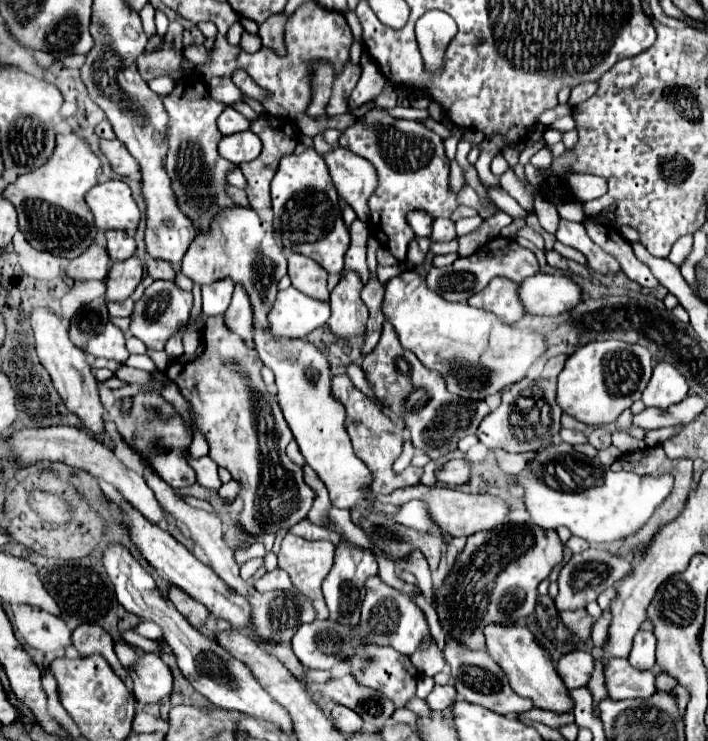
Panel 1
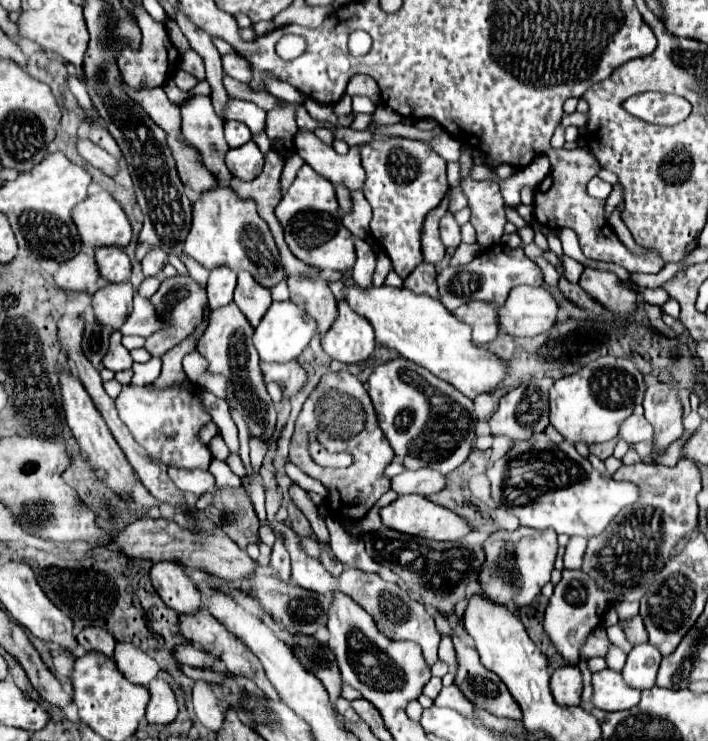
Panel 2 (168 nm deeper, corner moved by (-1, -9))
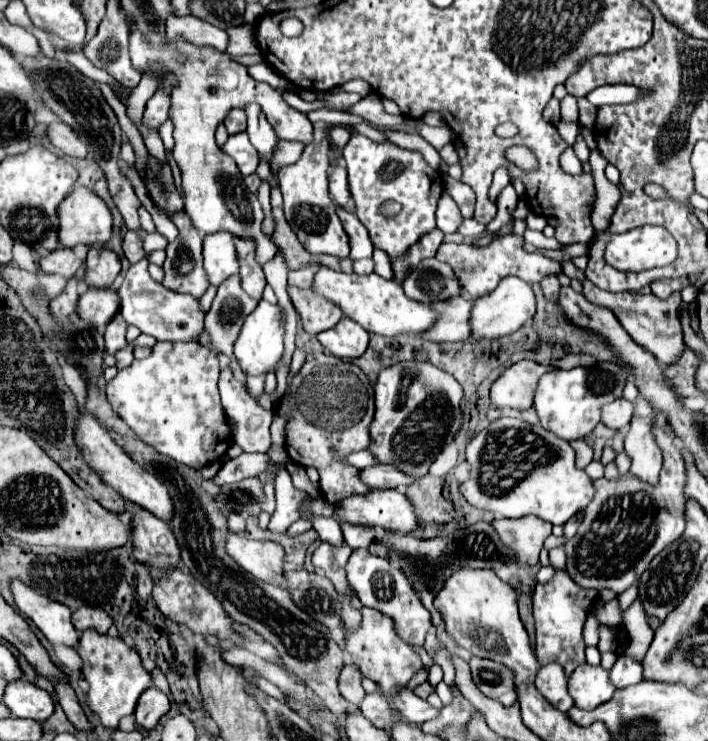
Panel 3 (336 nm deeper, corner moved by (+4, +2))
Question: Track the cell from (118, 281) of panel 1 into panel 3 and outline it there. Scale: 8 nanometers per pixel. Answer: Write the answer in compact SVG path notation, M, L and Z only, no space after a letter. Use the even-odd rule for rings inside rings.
M88 289L80 299L76 313L82 321L90 323L92 327L104 327L120 309L120 299L116 297L114 289Z

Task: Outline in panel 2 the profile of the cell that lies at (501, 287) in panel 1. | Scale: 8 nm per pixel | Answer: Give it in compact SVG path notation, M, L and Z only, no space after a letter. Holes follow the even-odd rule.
M469 302L457 308L453 314L473 328L473 340L477 340L477 344L487 344L499 336L497 304Z

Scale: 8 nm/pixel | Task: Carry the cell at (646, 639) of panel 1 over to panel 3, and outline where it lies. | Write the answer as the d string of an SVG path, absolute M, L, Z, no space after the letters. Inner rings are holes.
M618 657L614 667L610 669L610 683L616 689L626 689L630 685L640 683L642 677L642 663L634 661L632 657Z

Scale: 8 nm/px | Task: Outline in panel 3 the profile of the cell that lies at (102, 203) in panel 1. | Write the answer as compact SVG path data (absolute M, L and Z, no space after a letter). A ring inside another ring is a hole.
M86 187L74 189L60 205L58 205L58 243L60 247L76 247L76 245L104 245L112 235L112 215L106 203Z

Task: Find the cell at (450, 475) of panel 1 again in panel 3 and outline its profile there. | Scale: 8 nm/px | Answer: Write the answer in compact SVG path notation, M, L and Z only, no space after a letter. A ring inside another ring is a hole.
M372 465L366 469L360 469L360 479L370 489L394 489L398 485L408 485L412 479L404 473L400 473L394 465Z

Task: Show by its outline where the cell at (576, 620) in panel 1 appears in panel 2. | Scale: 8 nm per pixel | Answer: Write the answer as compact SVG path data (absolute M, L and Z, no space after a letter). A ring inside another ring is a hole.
M595 628L595 630L587 636L585 644L581 646L579 656L581 656L583 660L595 658L595 656L605 656L609 644L611 644L611 642L609 642L609 638L607 638L607 634L605 634L605 628Z

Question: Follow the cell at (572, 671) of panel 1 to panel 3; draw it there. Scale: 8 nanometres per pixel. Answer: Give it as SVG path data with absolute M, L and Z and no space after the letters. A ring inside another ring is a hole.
M544 665L538 671L536 681L534 681L540 695L562 713L574 705L572 697L568 695L566 683L568 683L568 677L564 677L564 671L560 669L560 665Z

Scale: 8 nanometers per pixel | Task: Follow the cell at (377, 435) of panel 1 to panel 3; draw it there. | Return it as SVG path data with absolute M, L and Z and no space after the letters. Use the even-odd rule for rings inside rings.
M324 353L308 355L302 369L292 377L290 393L282 399L278 411L288 417L288 421L286 421L286 453L288 453L288 457L292 461L304 465L304 467L312 465L312 467L318 469L320 487L322 487L322 493L324 493L326 501L336 505L344 497L364 495L364 493L370 491L360 481L358 469L340 461L340 459L334 459L334 455L330 451L332 447L336 447L338 453L348 455L348 453L354 453L354 451L368 449L368 445L370 445L370 423L372 423L372 417L374 417L374 387L368 381L368 377L362 373L362 369L358 369L354 363L342 361L334 355L324 355Z

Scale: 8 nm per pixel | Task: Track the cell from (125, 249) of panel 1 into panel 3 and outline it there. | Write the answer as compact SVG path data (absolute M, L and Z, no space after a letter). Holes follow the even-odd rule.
M100 245L90 247L88 261L86 261L86 273L84 273L84 283L88 287L108 289L118 273L120 273L120 259L116 253Z

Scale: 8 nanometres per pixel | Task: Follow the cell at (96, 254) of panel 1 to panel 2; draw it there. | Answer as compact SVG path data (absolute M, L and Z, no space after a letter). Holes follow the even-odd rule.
M79 252L73 260L61 264L59 272L55 274L55 282L63 290L87 290L89 284L99 280L99 268L93 256Z

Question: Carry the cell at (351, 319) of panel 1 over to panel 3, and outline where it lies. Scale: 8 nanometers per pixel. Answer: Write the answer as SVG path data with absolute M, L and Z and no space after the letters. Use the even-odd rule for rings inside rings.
M344 317L336 329L328 329L318 335L318 341L340 359L356 359L368 347L368 333L356 325L350 317Z

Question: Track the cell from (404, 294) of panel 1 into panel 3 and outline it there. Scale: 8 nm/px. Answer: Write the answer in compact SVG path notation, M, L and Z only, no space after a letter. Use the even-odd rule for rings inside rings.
M320 267L320 271L314 275L312 291L334 305L338 305L346 317L360 323L368 333L378 333L384 337L392 335L420 335L424 329L430 329L434 325L438 313L424 303L412 301L404 295L402 287L396 281L382 279L376 273L370 275L356 275L356 273L336 273L328 267Z

